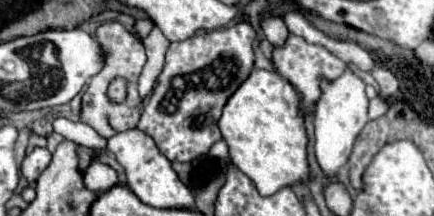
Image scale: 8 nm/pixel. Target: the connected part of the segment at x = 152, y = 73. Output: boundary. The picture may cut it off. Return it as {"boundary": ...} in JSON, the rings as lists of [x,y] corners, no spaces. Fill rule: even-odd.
{"boundary":[[[153,27],[153,31],[143,39],[145,49],[147,49],[147,63],[143,67],[143,73],[139,77],[139,95],[145,101],[147,95],[151,93],[157,75],[165,63],[165,53],[169,49],[169,39],[161,33],[159,27]]]}

